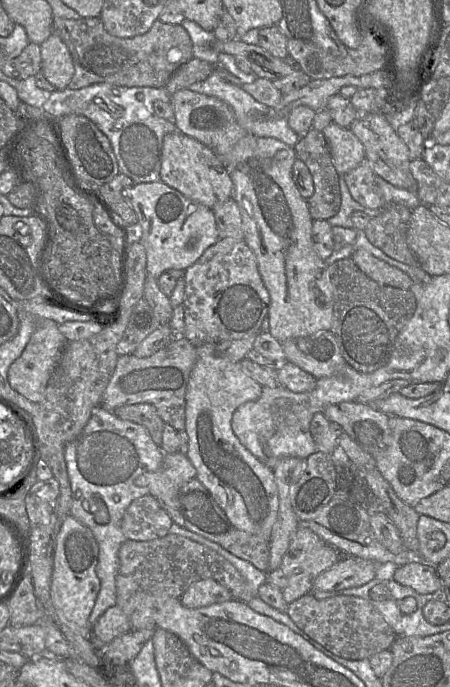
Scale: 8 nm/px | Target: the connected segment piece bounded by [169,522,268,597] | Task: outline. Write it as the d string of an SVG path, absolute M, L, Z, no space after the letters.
M174 522L169 529L169 533L184 536L195 542L201 543L208 548L216 551L218 554L228 560L243 575L246 580L248 589L252 593L252 595L254 595L254 597L258 596L259 587L267 582L268 572L257 569L250 562L233 555L216 542L213 542L199 534L191 532Z

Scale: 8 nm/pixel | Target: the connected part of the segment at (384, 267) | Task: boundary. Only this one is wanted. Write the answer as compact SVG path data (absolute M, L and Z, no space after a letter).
M357 249L351 259L366 276L380 285L409 290L413 284L406 273L374 257L364 249Z

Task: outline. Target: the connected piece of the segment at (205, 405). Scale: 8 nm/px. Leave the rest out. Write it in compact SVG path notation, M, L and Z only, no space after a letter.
M216 344L198 345L196 354L186 390L184 430L189 437L186 455L196 469L197 479L211 493L235 527L262 538L270 538L279 508L274 472L241 444L231 426L234 411L246 402L258 400L262 393L262 386L243 370L240 362L232 361L219 354L216 351Z

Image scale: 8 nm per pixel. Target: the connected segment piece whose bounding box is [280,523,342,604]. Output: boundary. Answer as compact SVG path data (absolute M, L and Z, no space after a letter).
M301 523L296 530L288 550L283 556L280 568L288 579L288 585L282 590L287 604L312 591L315 579L341 559L341 553L324 542L306 524Z

